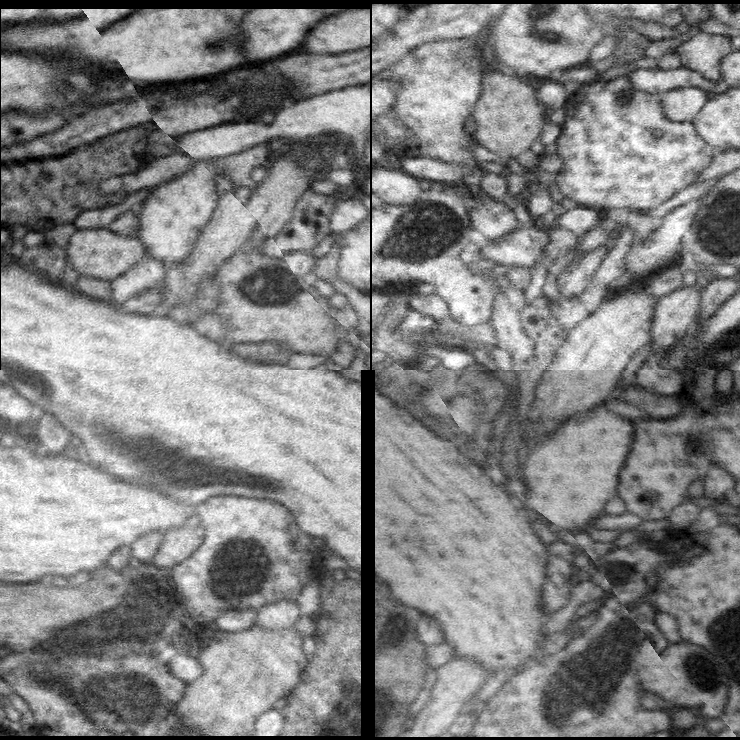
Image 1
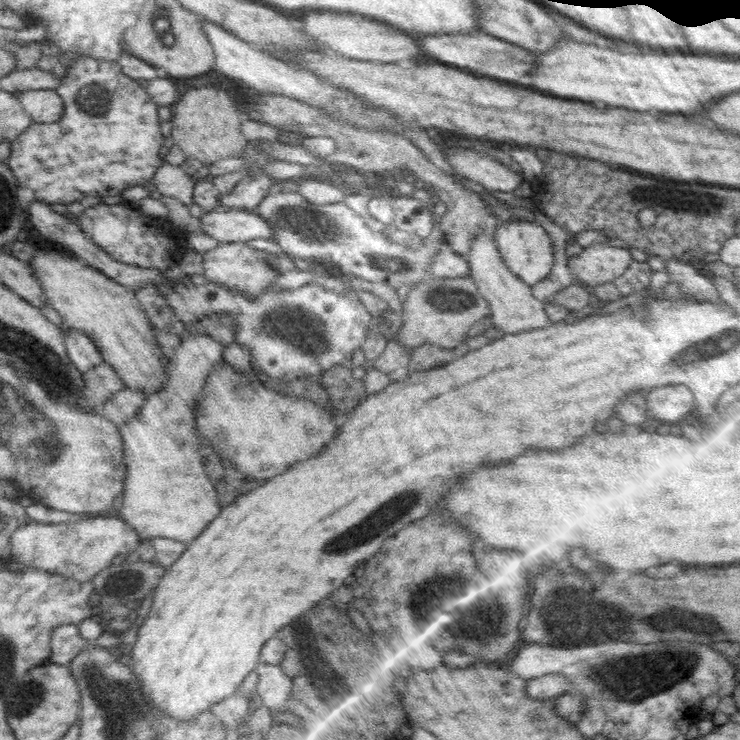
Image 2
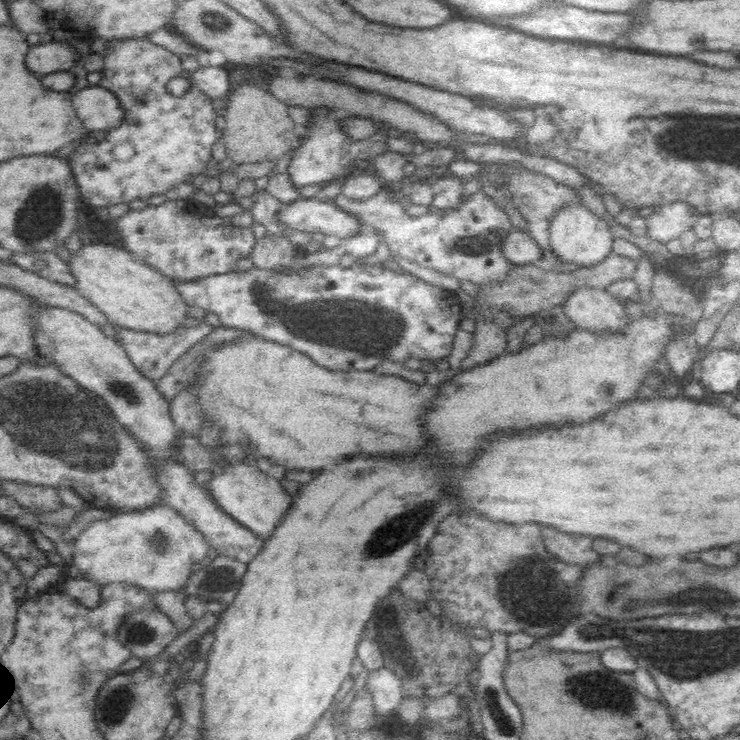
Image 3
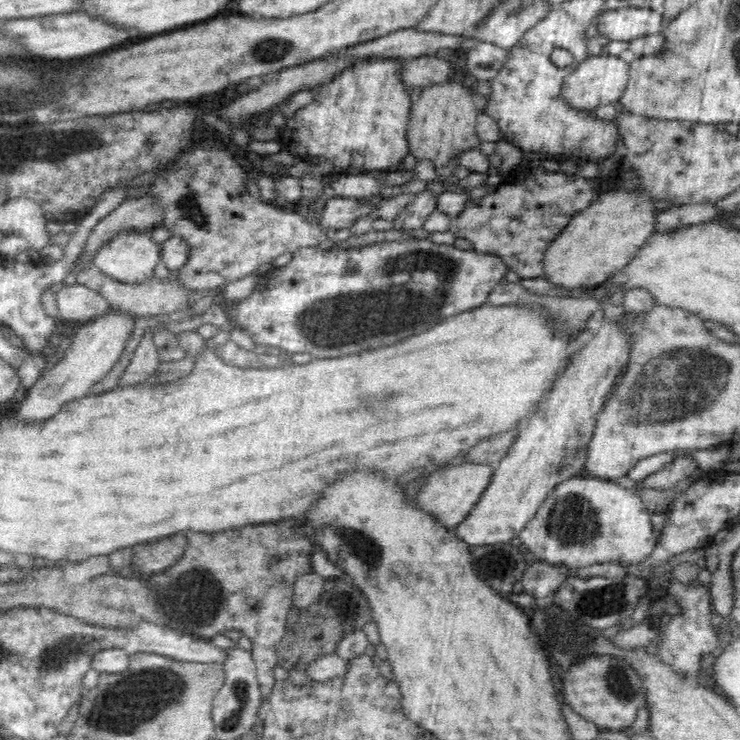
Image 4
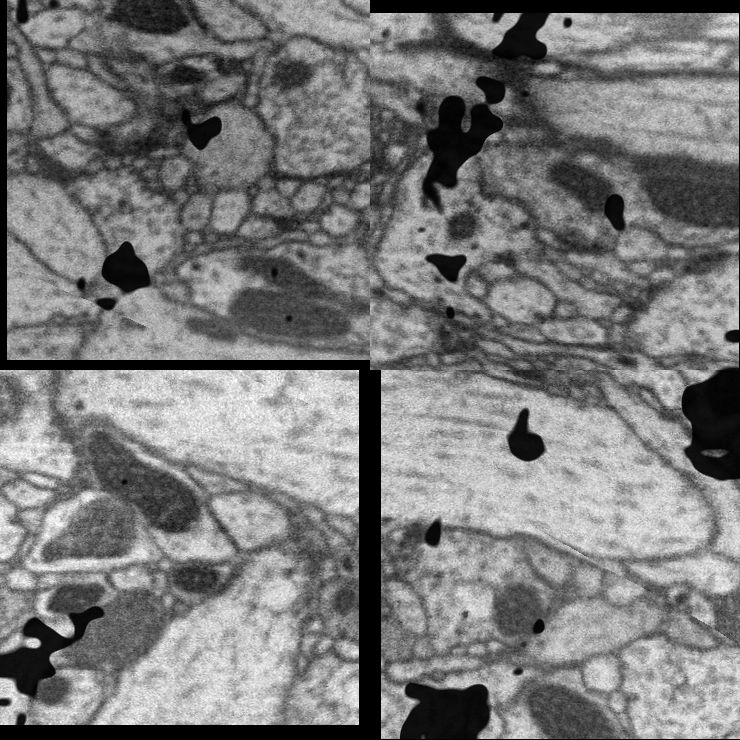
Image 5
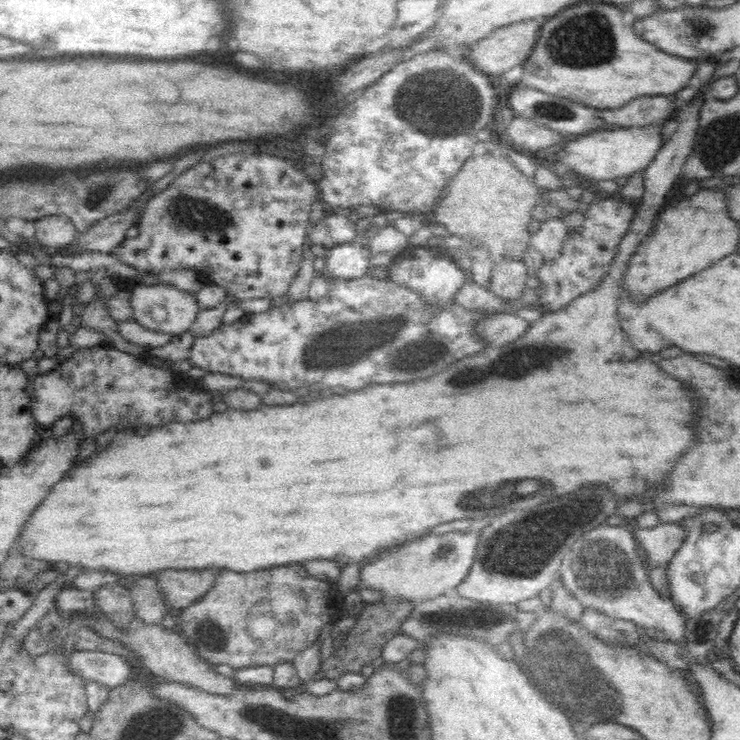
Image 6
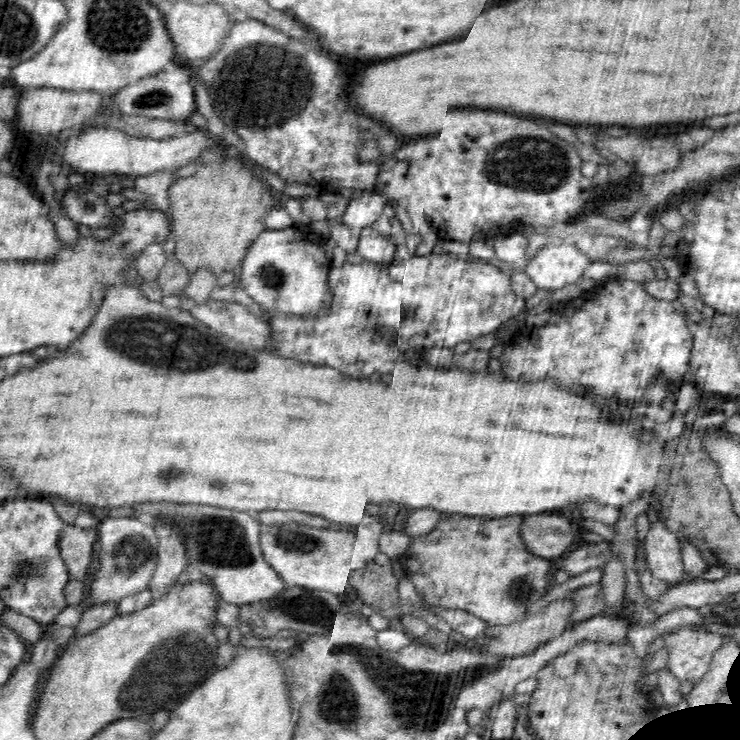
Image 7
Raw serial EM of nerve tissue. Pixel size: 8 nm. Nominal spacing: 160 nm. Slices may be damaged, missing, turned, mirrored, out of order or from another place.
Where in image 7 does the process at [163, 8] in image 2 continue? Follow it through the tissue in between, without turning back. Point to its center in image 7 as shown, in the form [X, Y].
[198, 28]

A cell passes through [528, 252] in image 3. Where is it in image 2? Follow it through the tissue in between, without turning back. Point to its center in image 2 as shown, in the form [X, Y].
[449, 266]

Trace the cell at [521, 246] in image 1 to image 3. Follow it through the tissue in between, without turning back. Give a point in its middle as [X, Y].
[310, 215]

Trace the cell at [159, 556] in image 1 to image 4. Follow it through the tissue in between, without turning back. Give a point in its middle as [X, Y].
[156, 558]

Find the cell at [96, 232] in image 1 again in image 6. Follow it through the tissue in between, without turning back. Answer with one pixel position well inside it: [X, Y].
[56, 231]

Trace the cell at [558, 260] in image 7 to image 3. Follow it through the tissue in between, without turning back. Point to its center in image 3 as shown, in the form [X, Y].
[578, 238]

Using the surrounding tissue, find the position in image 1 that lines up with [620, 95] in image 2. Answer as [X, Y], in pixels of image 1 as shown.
[82, 59]

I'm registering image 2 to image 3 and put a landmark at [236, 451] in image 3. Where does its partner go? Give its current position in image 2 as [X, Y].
[181, 464]

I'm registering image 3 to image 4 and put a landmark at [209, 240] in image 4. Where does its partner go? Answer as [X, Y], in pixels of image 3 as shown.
[498, 243]

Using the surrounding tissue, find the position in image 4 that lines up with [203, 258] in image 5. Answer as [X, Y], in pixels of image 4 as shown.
[459, 256]

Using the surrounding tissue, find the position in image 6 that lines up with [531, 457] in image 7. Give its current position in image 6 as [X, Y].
[198, 509]

